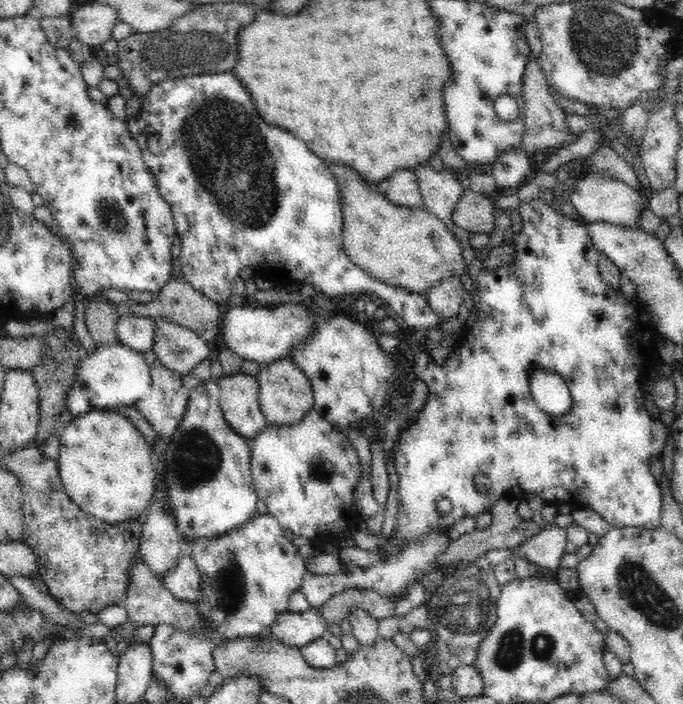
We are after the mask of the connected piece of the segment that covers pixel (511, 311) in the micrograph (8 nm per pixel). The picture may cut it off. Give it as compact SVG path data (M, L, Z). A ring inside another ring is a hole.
M540 199L531 200L530 202L522 202L518 208L520 218L522 218L522 229L518 234L514 234L514 262L507 266L496 266L496 268L482 268L478 272L478 304L480 304L480 312L474 317L467 328L464 330L462 337L455 346L450 358L438 366L435 364L432 356L428 352L429 341L417 344L414 350L415 372L414 376L426 383L430 390L428 402L424 405L424 410L418 412L418 420L408 426L404 432L400 432L398 436L398 446L394 450L396 456L396 472L400 474L400 486L398 486L398 498L400 498L400 514L398 514L398 524L396 524L396 534L394 538L386 544L380 546L374 552L364 550L356 544L352 547L340 548L337 552L342 561L354 563L354 565L364 568L377 563L384 557L393 555L395 552L401 551L401 546L408 545L412 540L418 540L428 533L438 532L440 529L452 529L452 526L459 518L464 516L476 517L480 512L488 510L494 506L498 500L517 500L520 502L528 494L539 496L547 505L562 505L564 502L575 508L592 508L596 514L599 514L612 529L624 527L642 527L647 529L655 529L661 526L662 512L662 490L660 489L658 480L654 480L656 476L654 472L650 472L650 456L660 456L662 448L666 444L666 426L660 424L659 419L650 418L650 414L644 408L644 400L642 392L640 392L640 381L644 378L639 365L640 360L646 351L650 349L648 335L653 330L653 322L650 311L646 309L646 303L642 303L640 297L636 295L634 298L625 298L622 291L608 287L608 284L601 278L598 270L598 251L591 241L587 227L564 218L564 216L550 205L542 202ZM532 366L540 366L546 368L550 372L560 374L568 388L570 388L570 396L572 396L572 412L566 412L562 416L552 416L538 410L534 404L534 398L530 393L530 385L528 385L528 372ZM478 474L485 474L491 481L488 492L480 492L478 485L474 484L474 477ZM445 498L450 501L452 510L447 515L439 515L436 509L436 502Z

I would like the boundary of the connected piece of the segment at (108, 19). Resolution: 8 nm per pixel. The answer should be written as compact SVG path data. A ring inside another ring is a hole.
M90 1L73 10L68 17L74 38L91 48L97 48L112 40L112 27L122 22L118 16L116 9Z

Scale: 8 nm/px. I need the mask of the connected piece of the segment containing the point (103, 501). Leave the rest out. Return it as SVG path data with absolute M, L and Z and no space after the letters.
M107 409L93 410L74 417L70 424L61 427L59 434L61 435L59 440L61 445L55 463L59 470L59 477L64 484L66 495L74 504L78 505L88 516L94 517L108 525L118 525L121 522L137 520L142 510L146 509L146 506L152 501L158 484L157 473L152 469L152 461L150 460L151 444L145 440L143 435L122 414L119 414L116 410Z

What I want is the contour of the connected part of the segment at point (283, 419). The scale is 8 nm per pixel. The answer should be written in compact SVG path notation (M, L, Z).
M290 358L260 365L260 372L256 378L260 384L259 407L268 424L298 425L314 408L311 380L304 374L302 368L292 363Z

